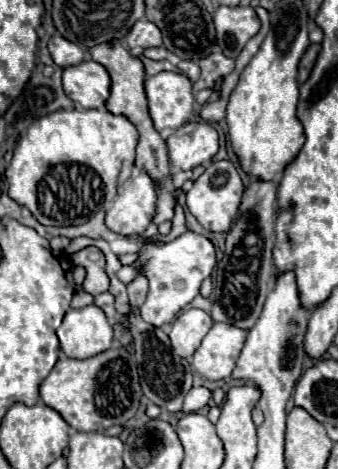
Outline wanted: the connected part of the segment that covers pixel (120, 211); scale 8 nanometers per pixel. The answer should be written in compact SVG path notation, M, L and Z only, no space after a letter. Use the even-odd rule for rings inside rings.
M147 172L129 178L107 212L107 228L123 236L143 234L155 218L157 194L157 184Z

